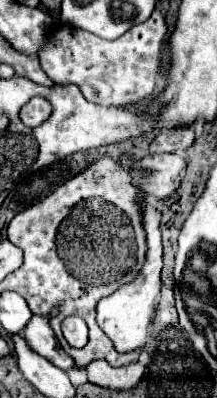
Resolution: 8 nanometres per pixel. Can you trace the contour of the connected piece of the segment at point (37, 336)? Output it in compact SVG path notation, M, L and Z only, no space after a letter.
M33 314L29 324L25 326L23 336L29 342L29 346L33 346L33 350L37 350L37 354L45 356L49 362L53 362L61 370L71 370L75 366L75 362L59 346L57 338L49 326L49 320L51 320L51 314Z

